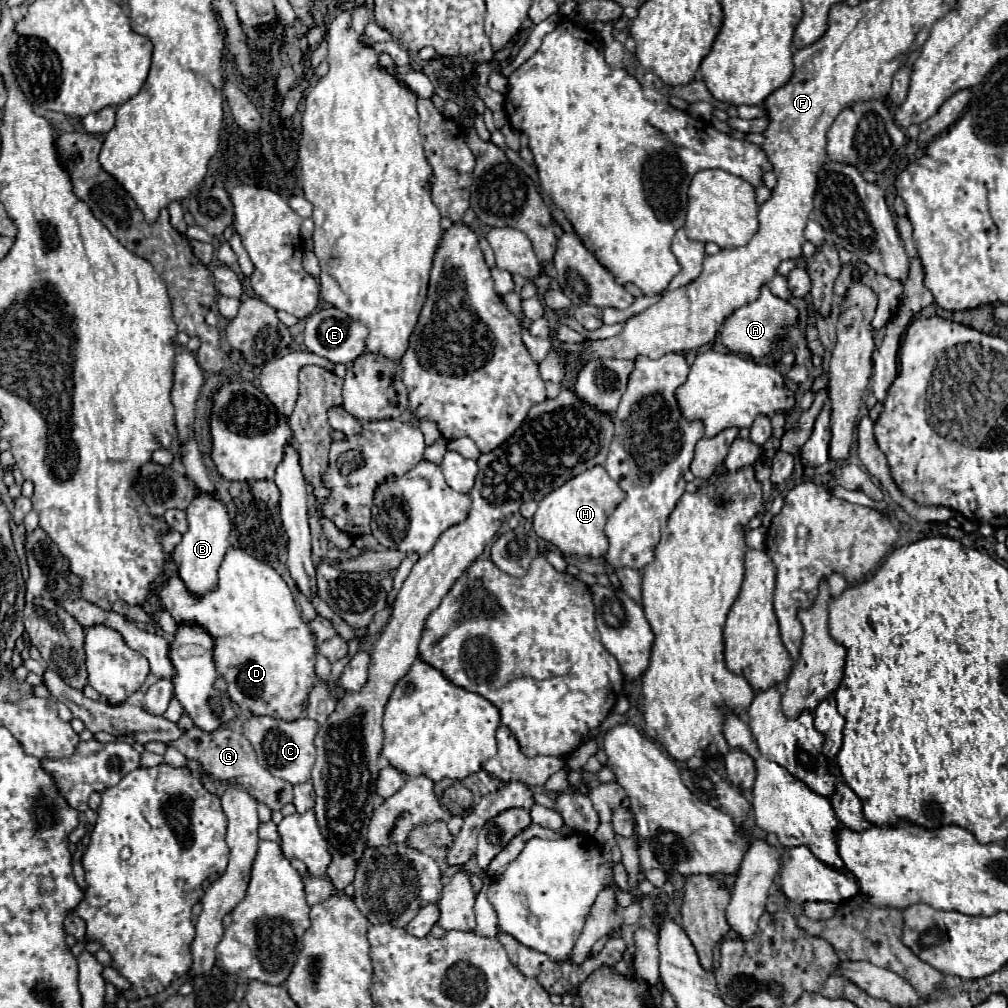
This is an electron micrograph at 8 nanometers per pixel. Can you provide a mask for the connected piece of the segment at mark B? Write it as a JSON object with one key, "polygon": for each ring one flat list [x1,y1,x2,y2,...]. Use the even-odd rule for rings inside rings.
{"polygon":[[200,492,196,500,192,500,186,514,188,514,188,532,182,536,182,542,176,546,174,560,178,564,178,576,182,578,190,594,202,596,218,588,218,568,230,546,228,536,230,536,232,524,228,520,228,512,224,504,220,500,210,498,204,492]]}

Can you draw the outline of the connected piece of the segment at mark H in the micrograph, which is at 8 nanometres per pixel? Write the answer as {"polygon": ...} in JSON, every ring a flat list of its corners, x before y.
{"polygon":[[594,466,570,478,558,490,552,490,540,500,538,512,534,514,534,532,538,538,560,548,562,554,578,558,600,558,608,550,608,540,604,536,606,520,622,500,622,488,606,474,604,466]]}

